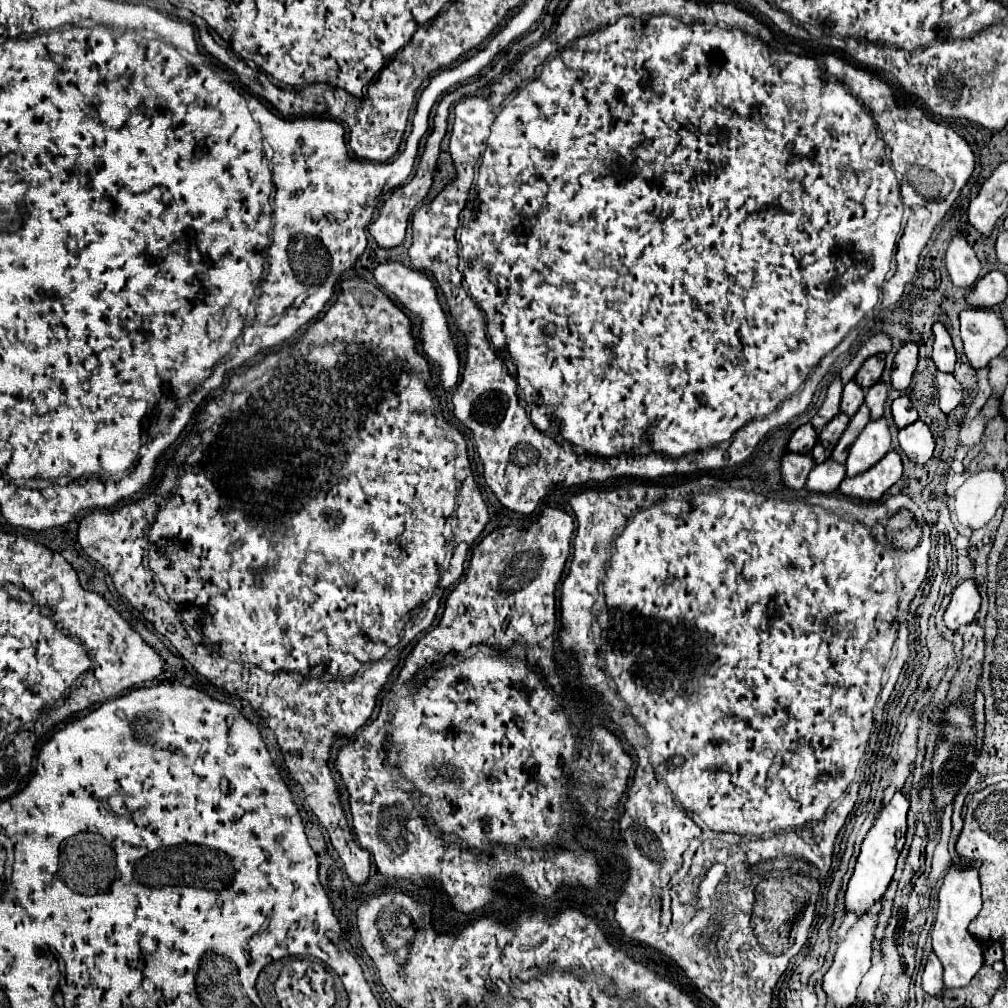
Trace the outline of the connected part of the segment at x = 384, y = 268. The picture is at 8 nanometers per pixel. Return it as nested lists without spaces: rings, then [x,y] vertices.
[[[385,262],[375,268],[375,282],[381,290],[393,294],[409,312],[417,312],[423,318],[423,330],[421,330],[423,350],[425,350],[427,358],[431,358],[439,366],[441,384],[445,388],[455,386],[459,382],[459,368],[461,368],[457,340],[455,340],[455,336],[451,336],[447,316],[437,298],[437,290],[433,286],[433,282],[429,280],[429,276],[425,274],[425,270],[415,270],[401,262]]]

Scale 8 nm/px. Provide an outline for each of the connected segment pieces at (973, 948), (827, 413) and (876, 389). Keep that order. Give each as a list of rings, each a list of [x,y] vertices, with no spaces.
[[[951,868],[941,884],[941,890],[939,890],[937,918],[935,918],[935,924],[931,930],[933,952],[937,954],[937,958],[941,960],[943,968],[945,968],[943,980],[945,980],[947,988],[967,986],[985,962],[979,942],[967,930],[969,922],[979,914],[979,910],[981,910],[981,884],[979,884],[977,870],[975,868],[973,870]]]
[[[837,376],[833,382],[831,382],[831,386],[829,386],[829,390],[827,390],[827,398],[825,398],[825,402],[823,402],[823,406],[819,408],[819,412],[813,416],[813,428],[819,432],[829,420],[833,420],[833,416],[835,414],[839,414],[841,410],[839,410],[839,404],[841,404],[841,390],[843,390],[843,384],[841,384],[841,378]]]
[[[877,382],[877,384],[873,384],[873,386],[867,390],[865,404],[867,404],[869,410],[871,410],[871,420],[877,420],[877,418],[883,416],[885,400],[887,400],[887,386],[885,386],[883,382]]]

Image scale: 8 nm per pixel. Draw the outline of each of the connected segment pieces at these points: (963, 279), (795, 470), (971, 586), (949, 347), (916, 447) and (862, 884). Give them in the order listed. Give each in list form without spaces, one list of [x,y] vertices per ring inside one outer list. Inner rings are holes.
[[[955,236],[951,240],[945,260],[947,260],[949,276],[951,276],[955,286],[961,286],[961,288],[973,288],[975,286],[975,282],[979,278],[981,264],[979,264],[971,244],[963,236]]]
[[[795,452],[785,454],[781,460],[781,474],[785,484],[793,490],[801,490],[813,466],[815,462],[811,460],[811,454],[795,454]]]
[[[963,580],[953,590],[951,604],[945,610],[945,614],[943,614],[943,620],[945,620],[947,628],[959,630],[965,624],[973,622],[979,606],[981,606],[981,596],[979,596],[979,590],[977,590],[975,580]]]
[[[937,322],[933,326],[933,334],[935,334],[935,342],[933,342],[933,362],[935,362],[935,366],[941,372],[953,374],[957,354],[955,354],[951,336],[949,336],[949,332],[945,330],[945,326],[941,322]]]
[[[921,420],[899,430],[899,444],[901,444],[903,452],[913,462],[919,462],[919,464],[925,464],[933,456],[933,450],[935,450],[933,434],[931,434],[929,426]]]
[[[897,790],[895,796],[879,810],[871,830],[867,832],[863,844],[861,844],[861,852],[857,856],[857,864],[855,864],[855,872],[849,880],[849,888],[845,894],[845,904],[847,904],[847,912],[855,912],[857,916],[867,912],[873,904],[877,904],[881,900],[881,896],[885,894],[893,872],[895,872],[895,864],[899,858],[899,852],[905,844],[905,832],[907,832],[907,812],[909,812],[909,800],[907,796]]]

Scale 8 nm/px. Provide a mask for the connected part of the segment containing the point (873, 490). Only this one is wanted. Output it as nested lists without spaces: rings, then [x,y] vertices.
[[[891,450],[867,472],[857,474],[853,478],[845,478],[839,486],[839,492],[843,496],[859,500],[879,500],[901,478],[901,470],[901,458],[895,450]]]

